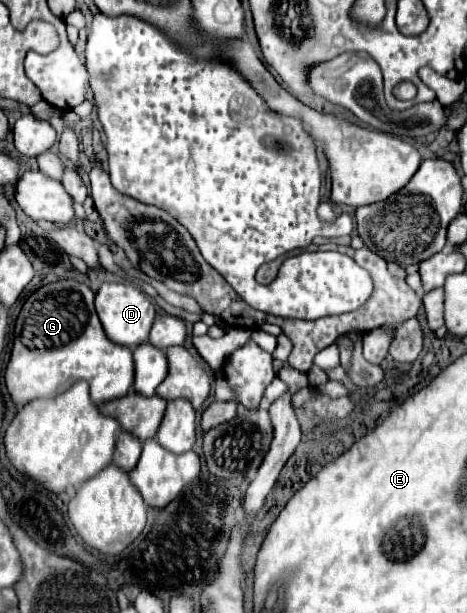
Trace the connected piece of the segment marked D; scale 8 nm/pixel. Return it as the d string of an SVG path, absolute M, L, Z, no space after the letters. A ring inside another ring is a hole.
M103 283L95 295L95 309L101 319L103 331L111 341L127 345L129 349L135 349L137 345L145 343L149 339L149 331L151 331L151 325L155 319L155 305L135 285L131 285L131 283Z

